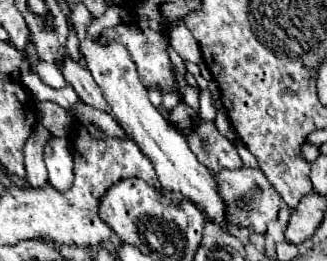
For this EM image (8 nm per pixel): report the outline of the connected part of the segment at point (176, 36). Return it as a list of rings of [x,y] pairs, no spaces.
[[[183,23],[169,27],[169,39],[171,39],[171,47],[179,53],[183,61],[193,61],[193,63],[201,61],[199,43]]]

